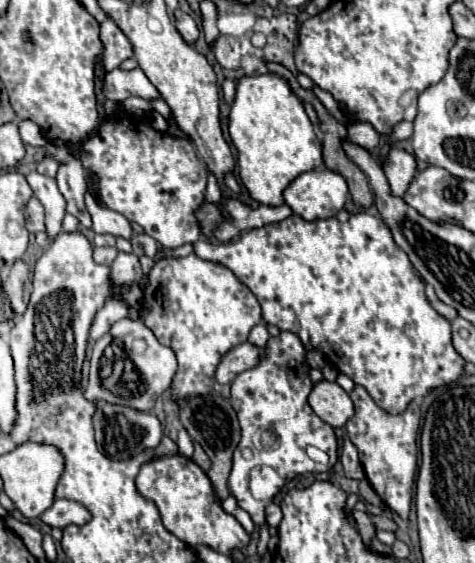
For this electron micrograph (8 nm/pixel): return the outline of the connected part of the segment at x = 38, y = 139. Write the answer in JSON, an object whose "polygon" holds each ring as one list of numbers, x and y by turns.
{"polygon":[[20,120,18,126,20,126,20,136,22,136,22,140,26,144,30,144,30,146,46,146,46,138,44,138,42,130,34,122]]}

